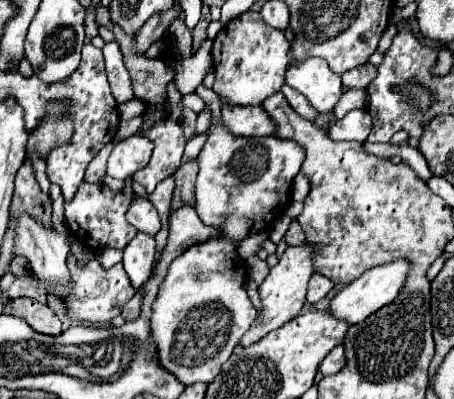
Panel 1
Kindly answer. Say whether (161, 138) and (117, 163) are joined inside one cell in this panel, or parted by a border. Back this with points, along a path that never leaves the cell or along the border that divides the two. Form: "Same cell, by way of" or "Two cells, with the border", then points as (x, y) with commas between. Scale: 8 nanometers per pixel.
Two cells, with the border (131, 178), (138, 170), (142, 170), (142, 168), (145, 168), (149, 163), (151, 163), (153, 144), (151, 140), (148, 140), (148, 138), (144, 136)

